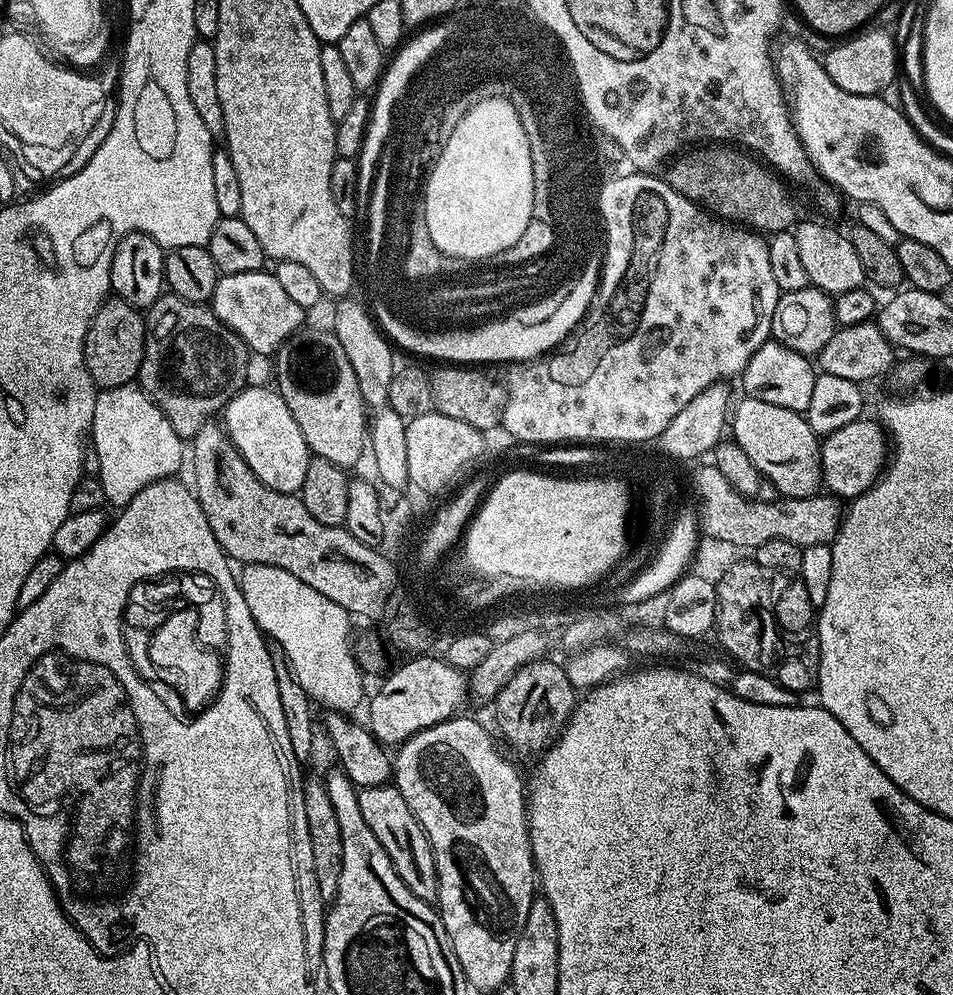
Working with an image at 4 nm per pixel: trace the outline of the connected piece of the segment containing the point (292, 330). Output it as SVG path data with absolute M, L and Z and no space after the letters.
M271 271L221 275L214 286L210 301L212 312L226 327L246 342L249 353L271 357L291 336L305 327L306 310L298 306L282 290Z

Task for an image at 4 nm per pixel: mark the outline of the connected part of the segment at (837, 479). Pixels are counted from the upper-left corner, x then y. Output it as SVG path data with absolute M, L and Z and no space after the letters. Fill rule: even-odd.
M861 418L842 426L842 430L834 430L823 437L820 446L820 475L822 484L831 495L844 502L851 502L865 492L871 484L875 484L886 464L890 452L890 444L882 435L882 428L875 419Z

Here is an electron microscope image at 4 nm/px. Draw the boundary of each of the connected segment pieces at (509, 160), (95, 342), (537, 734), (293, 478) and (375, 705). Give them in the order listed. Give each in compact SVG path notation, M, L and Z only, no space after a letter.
M488 97L469 111L471 116L456 129L443 159L431 168L432 173L424 182L426 227L438 251L446 255L481 256L488 262L499 255L499 248L512 244L524 230L531 204L534 170L529 167L530 147L520 129L518 114L513 114L508 104L493 102Z
M119 298L105 300L94 314L90 330L84 339L84 366L97 389L133 383L140 375L144 353L144 326L141 309Z
M541 658L519 668L502 686L494 701L496 724L522 755L536 758L559 740L577 703L578 690L566 678L563 667L552 658Z
M246 386L224 408L223 427L264 485L280 493L299 493L312 457L305 436L277 389L253 386Z
M431 654L417 655L408 661L409 664L402 665L397 672L389 671L383 677L384 685L373 696L371 693L366 704L367 727L385 746L399 746L414 733L433 728L444 720L451 720L463 709L460 707L463 706L464 699L467 701L470 696L468 676L449 664L447 659Z

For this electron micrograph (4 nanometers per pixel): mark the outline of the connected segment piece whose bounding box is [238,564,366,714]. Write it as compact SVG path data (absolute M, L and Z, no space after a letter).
M249 564L239 573L238 579L240 581L240 589L246 598L247 604L250 606L250 614L254 614L254 622L258 622L261 633L271 642L277 643L285 654L288 660L288 667L290 667L295 681L308 695L312 702L322 704L322 708L329 712L342 712L345 714L355 713L355 708L365 703L366 692L364 696L364 679L365 673L362 671L359 664L356 663L356 654L354 651L354 631L352 632L353 621L350 619L350 614L342 606L338 606L338 602L330 602L330 598L326 598L326 594L318 594L318 590L314 590L314 586L306 586L306 582L302 582L302 578L294 578L294 574L290 574L286 570L282 570L278 566L270 566L269 564Z

